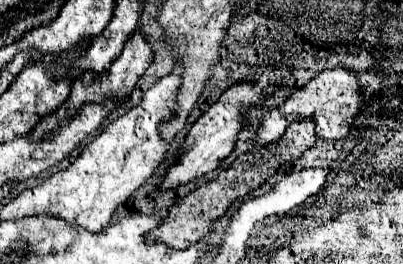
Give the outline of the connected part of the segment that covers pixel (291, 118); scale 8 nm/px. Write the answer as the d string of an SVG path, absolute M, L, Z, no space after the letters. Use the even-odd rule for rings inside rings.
M335 68L335 70L321 70L307 86L295 90L281 106L269 110L263 118L263 124L257 132L257 140L255 144L271 144L275 140L279 140L285 134L285 128L295 122L295 120L305 120L309 116L313 116L315 126L317 126L317 134L323 140L337 140L347 136L349 124L351 120L357 116L357 112L365 106L365 96L361 92L361 84L357 80L357 72L353 70L345 70L345 68Z

